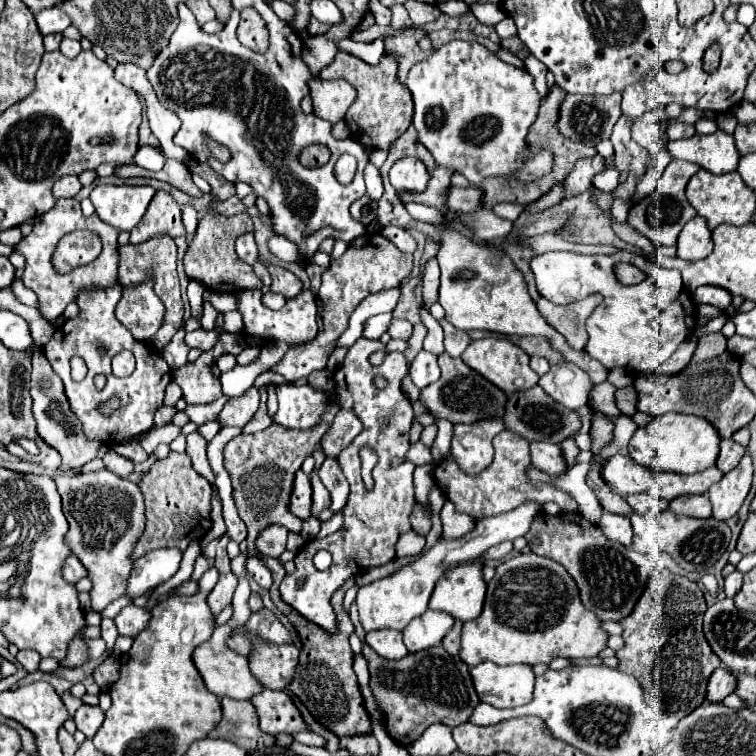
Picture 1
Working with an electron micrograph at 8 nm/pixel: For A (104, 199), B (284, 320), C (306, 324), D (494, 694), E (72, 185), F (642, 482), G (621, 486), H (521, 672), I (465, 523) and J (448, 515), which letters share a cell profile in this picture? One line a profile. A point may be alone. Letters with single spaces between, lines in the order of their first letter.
A
B C
D H
E
F G
I J

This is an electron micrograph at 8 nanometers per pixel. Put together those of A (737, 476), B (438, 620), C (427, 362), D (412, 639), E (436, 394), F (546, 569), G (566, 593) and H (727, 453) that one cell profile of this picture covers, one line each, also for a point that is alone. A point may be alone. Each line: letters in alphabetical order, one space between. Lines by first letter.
A
B D
C
E
F G
H

